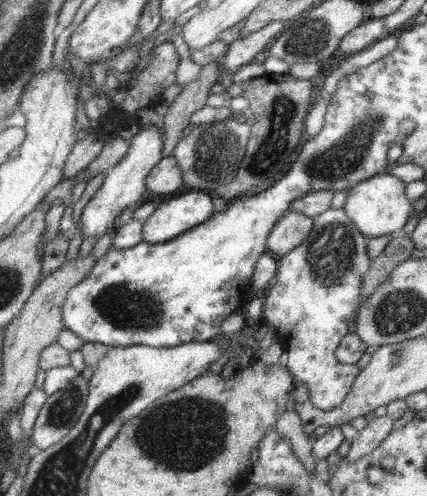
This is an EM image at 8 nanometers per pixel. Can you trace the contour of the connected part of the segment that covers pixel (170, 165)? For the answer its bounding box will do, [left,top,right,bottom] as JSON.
[144,155,182,194]

